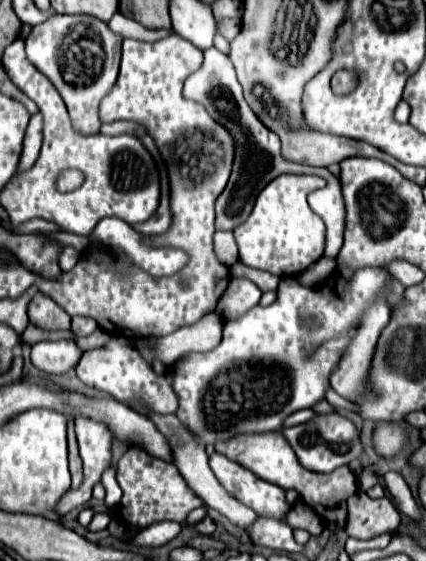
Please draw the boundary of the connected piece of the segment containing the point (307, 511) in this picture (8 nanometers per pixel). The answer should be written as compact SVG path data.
M296 503L284 517L284 521L292 527L292 529L306 529L310 535L320 535L324 525L322 519L316 515L316 511L312 507L308 507L306 503Z

